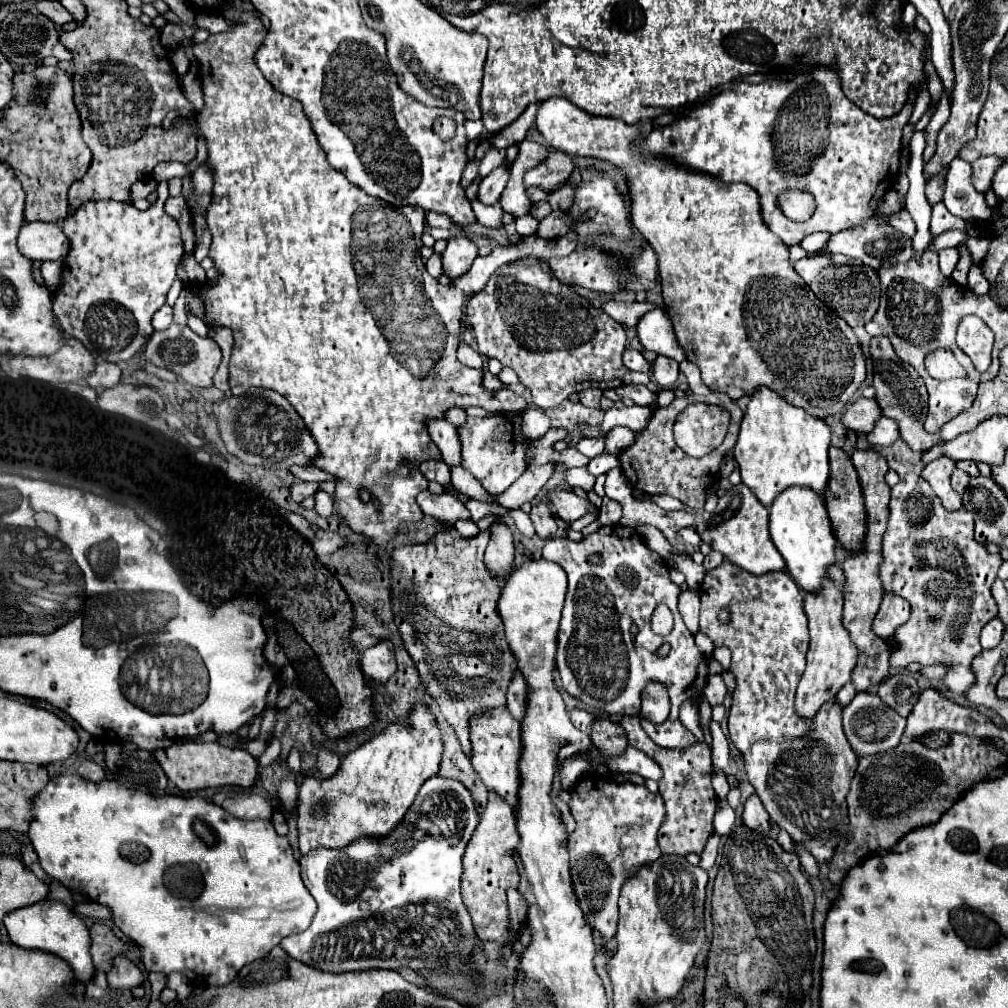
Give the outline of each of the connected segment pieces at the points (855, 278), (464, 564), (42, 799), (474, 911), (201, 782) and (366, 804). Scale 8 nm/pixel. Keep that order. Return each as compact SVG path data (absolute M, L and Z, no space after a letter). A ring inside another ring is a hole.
M815 255L807 257L795 263L795 271L803 277L803 281L811 287L811 291L837 315L841 315L851 327L865 325L867 321L873 319L879 307L881 299L881 283L879 275L873 267L849 259L845 255Z
M443 531L443 533L439 533L435 537L433 543L399 547L399 549L393 551L393 557L391 557L391 585L395 589L395 595L393 595L393 615L395 615L395 623L399 627L401 639L405 643L405 649L409 651L411 659L413 659L419 675L421 675L421 681L427 685L429 695L439 705L441 715L455 729L455 733L457 733L457 737L461 741L461 747L463 747L465 755L469 755L469 719L473 719L473 715L481 715L481 711L491 711L493 707L505 707L507 705L507 697L505 697L507 695L507 687L509 687L513 675L517 673L517 659L513 659L513 655L509 651L509 643L505 639L503 623L501 623L501 617L497 613L497 599L501 595L501 583L491 575L491 571L483 563L483 553L485 553L487 541L489 541L489 531L481 531L477 537L471 537L471 539L461 539L461 537L453 535L453 533L445 533Z
M57 775L37 795L33 815L35 815L35 819L29 827L29 837L31 837L31 843L37 851L37 855L39 855L41 867L51 877L59 879L70 891L81 892L91 897L95 903L103 903L103 905L111 907L115 925L141 947L143 963L145 963L147 971L159 971L165 975L179 971L179 973L185 973L191 981L199 981L205 985L225 985L235 979L235 975L239 973L239 969L243 965L265 957L275 945L281 943L283 937L305 931L317 911L315 899L311 897L311 893L303 885L301 869L299 869L297 859L293 857L293 849L289 845L289 839L283 835L277 835L271 821L235 819L227 811L223 811L219 805L209 803L201 797L175 797L175 795L151 797L147 793L127 789L127 787L117 785L115 781L107 781L107 779L93 783L93 781L87 781L79 775L73 775L73 777L71 775Z
M489 797L481 821L473 831L473 837L463 855L461 895L473 919L475 935L481 941L481 947L491 961L501 961L501 949L511 939L507 889L519 887L519 867L517 861L513 859L513 851L517 849L517 843L519 843L517 819L513 819L513 809L503 799Z
M175 743L177 747L157 749L153 757L165 771L165 775L181 789L181 791L199 791L207 787L251 787L257 777L257 761L243 749L223 747L219 743Z
M419 701L411 707L405 725L403 723L387 725L381 733L365 741L357 751L349 753L335 775L321 779L321 777L313 777L311 773L305 773L299 787L299 809L297 809L301 853L305 855L307 851L317 847L345 847L355 837L361 835L381 837L393 831L393 827L403 819L405 811L411 807L417 791L421 789L421 783L425 783L425 779L439 773L441 755L443 755L443 739L437 729L437 719L429 711L429 707ZM315 803L323 805L325 809L323 817L313 815Z

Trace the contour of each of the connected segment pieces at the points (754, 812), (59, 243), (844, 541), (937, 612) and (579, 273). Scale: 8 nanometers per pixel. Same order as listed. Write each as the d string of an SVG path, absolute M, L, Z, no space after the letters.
M751 795L745 803L745 809L743 809L743 823L749 827L749 829L755 829L755 831L769 831L769 825L771 825L771 819L769 819L769 813L765 811L761 799L757 795Z
M25 223L19 233L19 251L33 261L63 261L69 253L69 239L57 223Z
M831 447L829 449L829 459L831 459L831 479L829 479L829 489L825 493L825 503L827 503L829 519L833 523L833 529L835 529L835 535L839 539L839 543L843 547L847 547L849 551L853 551L853 549L861 547L861 541L863 541L865 529L867 529L859 477L857 477L857 471L855 471L849 455L843 449Z
M907 473L893 489L891 489L891 503L889 503L889 525L887 525L887 531L885 531L885 537L883 537L883 565L881 565L881 579L883 579L883 587L891 593L897 593L901 597L905 597L909 603L911 603L911 615L907 619L907 623L903 623L901 627L897 627L895 631L895 651L891 653L891 667L907 667L909 663L921 663L921 665L945 665L945 667L951 667L953 665L953 677L943 677L941 681L947 685L949 691L957 693L957 695L965 695L967 689L971 689L975 685L975 675L971 671L971 661L981 653L981 645L979 645L979 633L983 629L983 625L991 619L997 617L997 603L995 599L991 597L991 585L997 577L997 571L1003 563L1001 555L989 555L987 549L973 537L973 515L965 509L961 511L947 511L941 501L937 499L937 495L933 495L929 483L925 483L923 477L915 475L915 473Z
M595 245L591 247L579 247L575 253L571 253L569 257L563 259L549 259L547 261L551 271L567 285L581 285L587 287L589 291L599 291L599 293L615 293L621 287L625 289L633 289L633 291L651 291L655 285L655 277L657 277L657 255L651 247L645 247L645 251L641 251L639 257L635 257L631 261L629 267L625 267L617 257L609 257L605 253L601 253Z

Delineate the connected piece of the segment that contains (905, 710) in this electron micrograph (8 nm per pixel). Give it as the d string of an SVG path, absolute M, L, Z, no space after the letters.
M899 669L893 671L885 683L881 683L877 695L889 705L893 707L901 717L907 717L913 709L913 705L919 699L919 685L917 679L913 677L913 673L909 673L907 669Z

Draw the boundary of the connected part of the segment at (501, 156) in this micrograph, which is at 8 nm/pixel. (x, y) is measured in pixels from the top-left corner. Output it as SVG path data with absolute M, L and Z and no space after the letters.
M489 149L487 153L485 153L485 157L481 159L481 163L479 163L479 173L481 175L489 175L495 167L499 167L503 161L505 161L505 151L501 151L501 149Z

